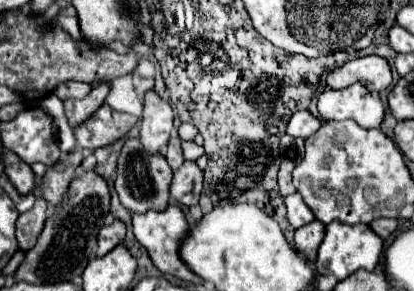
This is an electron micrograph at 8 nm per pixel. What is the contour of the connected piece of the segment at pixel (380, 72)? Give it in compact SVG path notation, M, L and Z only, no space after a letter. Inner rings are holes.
M369 55L353 59L327 75L331 89L343 89L353 83L363 83L371 93L379 93L391 85L391 67L383 57Z

